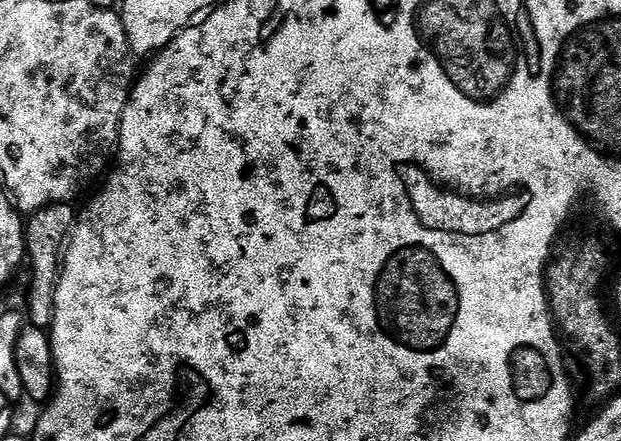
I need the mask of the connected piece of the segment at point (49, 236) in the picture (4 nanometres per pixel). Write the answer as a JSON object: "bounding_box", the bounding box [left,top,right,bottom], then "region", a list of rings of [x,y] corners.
{"bounding_box":[25,203,79,332],"region":[[[52,203],[43,209],[39,209],[33,215],[28,216],[25,223],[25,249],[27,252],[27,271],[29,267],[29,315],[27,311],[27,323],[30,328],[38,331],[48,332],[53,325],[53,314],[55,313],[55,289],[61,279],[61,264],[63,252],[69,242],[69,235],[79,218],[73,203]]]}

